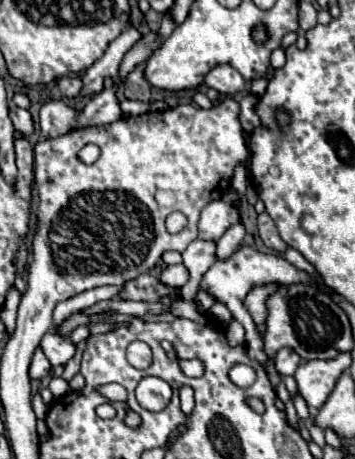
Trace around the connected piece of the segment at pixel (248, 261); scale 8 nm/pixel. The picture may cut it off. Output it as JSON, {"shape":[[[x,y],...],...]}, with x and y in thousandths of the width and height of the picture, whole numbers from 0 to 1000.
{"shape":[[[701,534],[673,538],[673,542],[668,542],[651,560],[639,560],[634,569],[606,569],[606,573],[594,577],[594,586],[572,599],[566,617],[561,617],[561,634],[594,643],[606,656],[617,656],[617,660],[628,660],[628,664],[639,664],[639,669],[651,673],[651,682],[662,686],[662,695],[668,695],[690,717],[690,765],[696,765],[696,773],[701,773],[713,786],[730,786],[741,800],[746,800],[746,791],[752,791],[758,782],[752,782],[746,769],[735,769],[735,739],[730,739],[730,725],[724,725],[718,704],[687,669],[687,656],[690,647],[696,647],[696,638],[701,638],[713,625],[724,625],[724,621],[763,621],[763,617],[769,617],[769,621],[870,617],[870,621],[882,621],[882,625],[899,625],[893,612],[887,612],[870,595],[837,586],[831,577],[820,577],[814,569],[803,569],[797,560],[769,556],[769,551],[735,551],[735,547],[724,547],[724,542],[701,538]]]}

